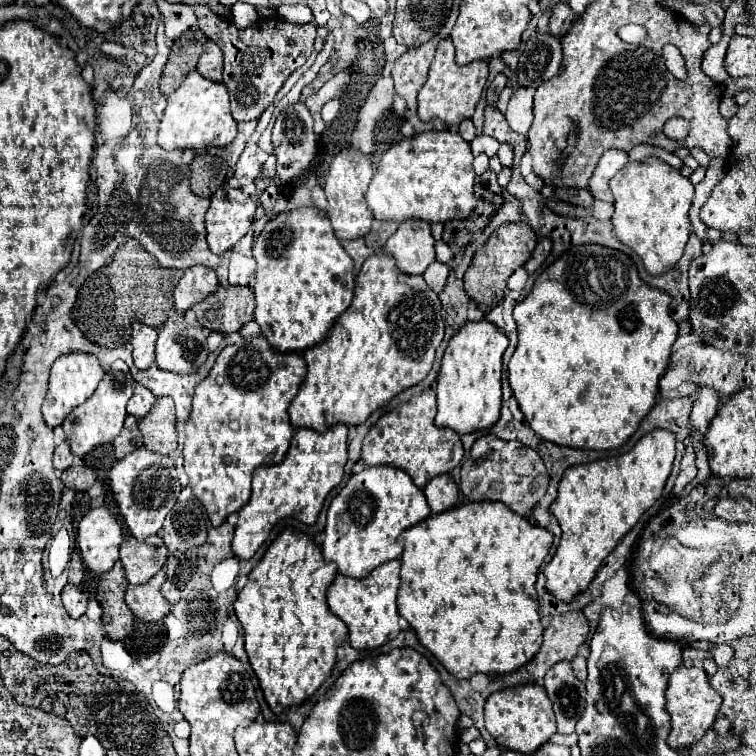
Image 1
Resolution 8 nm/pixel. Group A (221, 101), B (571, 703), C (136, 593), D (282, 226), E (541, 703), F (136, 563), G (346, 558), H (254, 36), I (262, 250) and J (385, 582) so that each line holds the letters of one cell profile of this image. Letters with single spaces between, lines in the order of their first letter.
A
B
C
D I
E
F
G
H
J

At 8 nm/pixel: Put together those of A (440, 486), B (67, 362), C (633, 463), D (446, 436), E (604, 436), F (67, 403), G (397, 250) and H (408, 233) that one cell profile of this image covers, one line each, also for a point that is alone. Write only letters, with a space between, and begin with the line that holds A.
A
B F
C
D
E
G H

